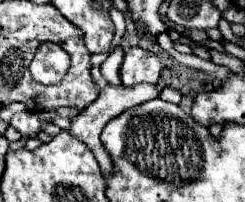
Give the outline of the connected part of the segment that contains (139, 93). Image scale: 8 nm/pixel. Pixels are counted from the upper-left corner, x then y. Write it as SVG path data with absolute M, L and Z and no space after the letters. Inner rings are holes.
M106 85L106 87L102 89L102 95L100 95L92 105L88 105L78 117L74 117L74 121L72 121L70 129L68 129L68 133L72 133L72 137L76 137L78 141L82 141L84 145L90 147L90 151L94 153L94 157L96 157L100 169L102 169L102 175L104 175L106 179L112 175L112 161L110 161L108 153L104 151L104 147L102 147L102 143L100 143L100 133L102 133L104 125L106 125L112 117L118 117L120 113L124 113L126 109L136 107L136 105L140 105L140 103L146 103L146 101L150 101L150 99L156 99L158 95L160 95L160 91L156 89L156 85L134 85L132 89L122 87L122 85L120 85L120 87Z

